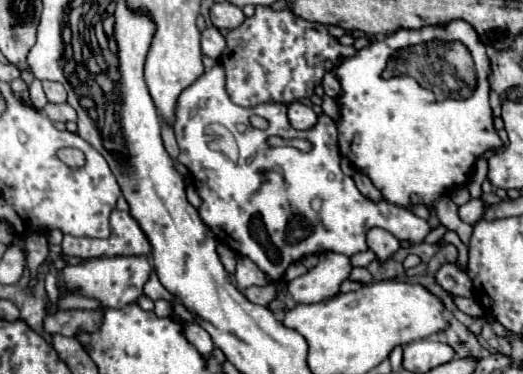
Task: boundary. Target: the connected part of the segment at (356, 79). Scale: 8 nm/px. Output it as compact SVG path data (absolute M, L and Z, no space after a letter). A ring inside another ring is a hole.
M451 21L447 27L423 27L419 31L401 29L385 41L373 41L355 57L343 59L337 67L337 79L343 87L343 97L339 101L341 119L337 123L339 151L363 171L377 189L381 189L383 199L409 207L409 197L419 195L425 205L431 205L445 191L455 189L469 179L471 167L479 155L501 145L493 127L487 77L489 59L485 55L485 45L465 21ZM429 41L459 41L473 55L477 85L467 99L451 99L451 109L455 113L449 113L449 99L437 101L435 95L423 87L417 91L409 89L409 83L415 79L381 77L389 57L397 49Z

